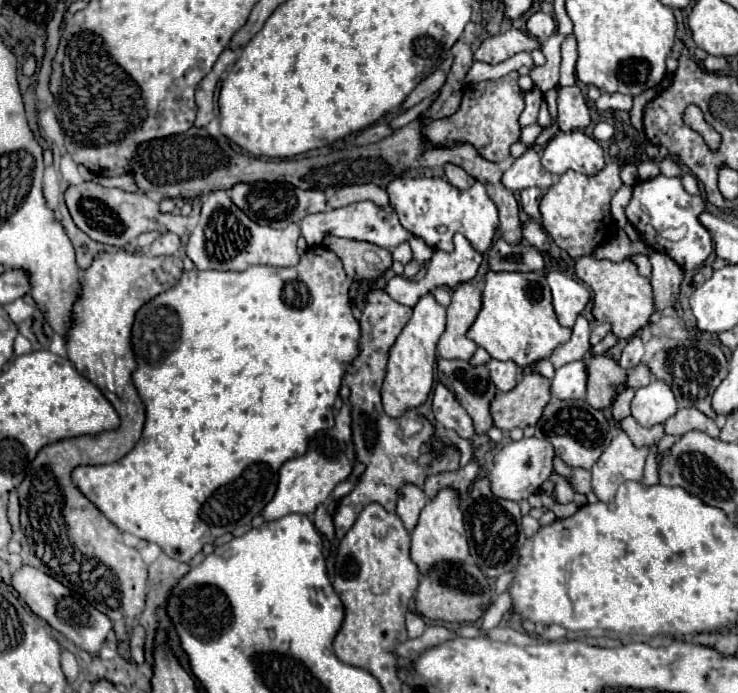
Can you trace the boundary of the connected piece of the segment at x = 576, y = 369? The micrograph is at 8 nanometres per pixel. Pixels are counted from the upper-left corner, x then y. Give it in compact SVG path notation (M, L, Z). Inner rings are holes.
M577 360L571 364L565 364L557 370L555 378L551 380L551 392L557 398L585 398L587 394L587 362Z

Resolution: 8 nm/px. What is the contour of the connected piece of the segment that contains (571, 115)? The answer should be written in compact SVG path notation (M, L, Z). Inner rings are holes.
M579 86L571 88L559 88L559 130L571 132L571 130L583 130L589 126L589 108L585 102L585 96L581 94Z

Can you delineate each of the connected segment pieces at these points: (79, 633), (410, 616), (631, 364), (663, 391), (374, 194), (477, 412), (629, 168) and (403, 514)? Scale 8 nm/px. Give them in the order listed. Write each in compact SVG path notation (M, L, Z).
M21 566L15 574L13 574L13 588L19 592L21 600L37 614L41 616L51 628L55 628L57 632L61 632L65 638L69 638L71 642L75 642L81 650L89 652L91 656L97 656L101 646L107 640L107 634L113 630L113 622L99 612L97 608L93 608L83 596L75 594L73 590L69 590L67 586L63 586L61 582L57 582L55 578L47 576L45 572L33 568L33 566Z
M407 612L405 624L407 624L409 638L419 638L419 636L425 632L425 622L423 622L423 618L421 618L419 614L415 614L415 612Z
M633 336L627 346L623 348L623 354L621 354L621 360L619 360L619 366L629 370L629 368L635 368L639 362L643 360L643 342L639 336Z
M651 380L647 386L635 390L635 398L631 402L631 416L643 424L643 428L653 428L655 424L663 424L667 418L675 416L677 412L677 402L675 402L675 396L671 392L671 388L659 380Z
M353 184L353 186L347 186L347 188L339 188L333 196L329 196L327 204L331 208L341 208L341 206L361 202L361 200L371 200L377 206L389 204L387 192L379 186L375 186L375 184Z
M437 360L439 382L453 392L459 404L473 418L475 434L487 434L493 426L491 420L491 400L497 396L495 384L491 384L491 376L487 366L473 366L469 360Z
M626 164L620 172L620 177L624 185L632 186L638 179L637 166Z
M407 484L401 488L399 494L399 502L397 502L397 514L403 520L407 532L411 532L419 520L419 514L423 510L423 506L429 502L429 498L425 496L425 492L413 484Z

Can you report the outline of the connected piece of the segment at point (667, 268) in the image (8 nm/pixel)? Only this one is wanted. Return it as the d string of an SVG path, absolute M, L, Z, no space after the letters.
M651 254L649 260L653 264L651 284L653 284L655 308L663 310L667 304L673 306L677 302L683 284L683 270L667 254Z

